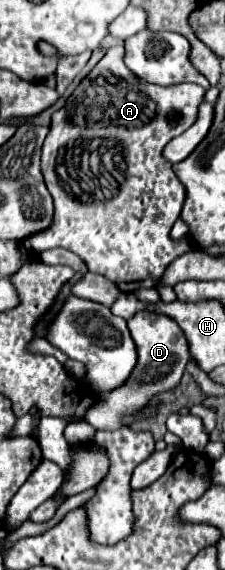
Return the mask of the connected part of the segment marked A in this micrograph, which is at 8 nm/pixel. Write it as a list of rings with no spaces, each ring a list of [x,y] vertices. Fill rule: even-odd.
[[[122,45],[110,47],[106,51],[106,55],[98,61],[98,65],[82,79],[82,83],[76,89],[94,91],[92,107],[96,109],[96,119],[90,123],[92,127],[88,127],[88,125],[86,125],[86,129],[78,127],[78,123],[80,123],[78,117],[82,119],[82,109],[88,107],[84,97],[74,99],[74,124],[70,121],[68,107],[62,107],[60,111],[56,111],[52,115],[50,132],[41,151],[41,172],[46,179],[48,191],[52,193],[54,215],[48,229],[28,237],[24,247],[34,253],[42,253],[42,251],[54,247],[70,249],[84,259],[90,273],[98,273],[98,275],[114,281],[122,293],[134,293],[140,287],[148,287],[148,289],[158,289],[158,295],[164,303],[176,301],[174,287],[164,285],[160,281],[162,281],[166,267],[176,257],[184,255],[186,251],[192,251],[194,247],[192,247],[192,243],[188,243],[188,239],[174,241],[170,237],[170,229],[172,229],[174,221],[180,217],[180,211],[182,211],[182,205],[186,199],[186,189],[180,183],[180,179],[176,177],[176,173],[172,171],[172,163],[168,163],[164,159],[162,149],[170,139],[184,133],[196,121],[198,107],[204,101],[206,89],[200,85],[194,85],[194,83],[160,87],[160,85],[150,85],[150,83],[142,81],[140,77],[130,73],[130,69],[126,69]]]

